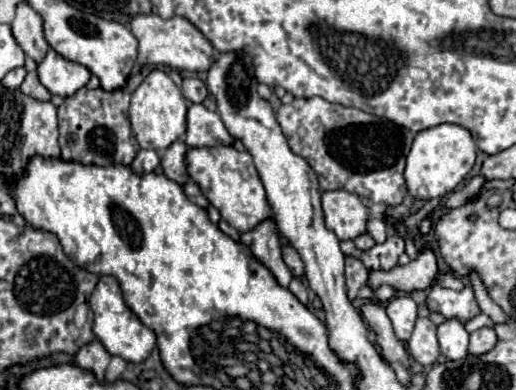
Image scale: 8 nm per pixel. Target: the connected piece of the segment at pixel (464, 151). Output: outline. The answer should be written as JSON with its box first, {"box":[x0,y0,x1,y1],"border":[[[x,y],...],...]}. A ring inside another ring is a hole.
{"box":[405,124,477,200],"border":[[[441,124],[419,132],[413,140],[411,152],[407,156],[407,168],[405,168],[409,194],[417,200],[431,200],[453,192],[471,172],[475,164],[475,154],[477,154],[475,142],[469,130],[465,130],[463,126]]]}

